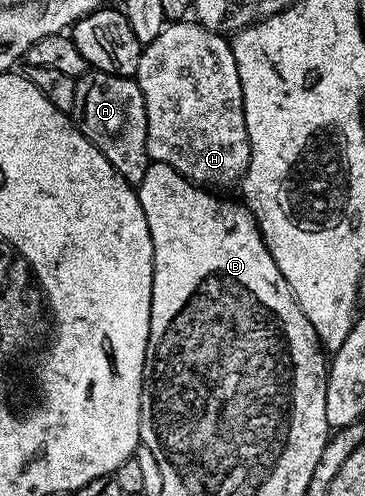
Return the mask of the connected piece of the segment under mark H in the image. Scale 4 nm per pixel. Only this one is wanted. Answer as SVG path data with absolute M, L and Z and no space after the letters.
M192 18L165 23L154 42L143 45L134 77L146 106L146 150L149 161L165 164L194 184L212 190L239 185L248 173L250 138L244 113L244 82L234 62L234 48L219 32L203 28Z

